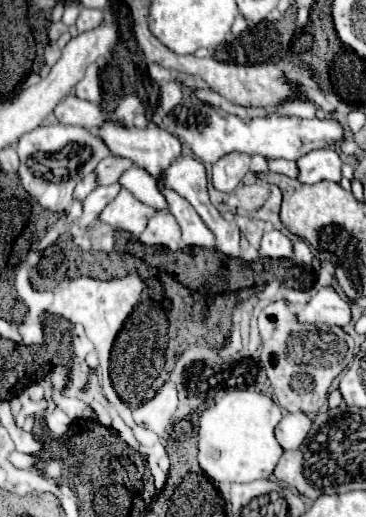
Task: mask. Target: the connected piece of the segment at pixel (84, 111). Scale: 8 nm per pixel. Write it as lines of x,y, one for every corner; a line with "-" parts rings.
68,95
66,99
62,99
56,105
54,117
64,125
78,125
78,127
86,127
86,129
96,129
110,115
106,115
98,105
94,105
90,101
78,99
76,95

